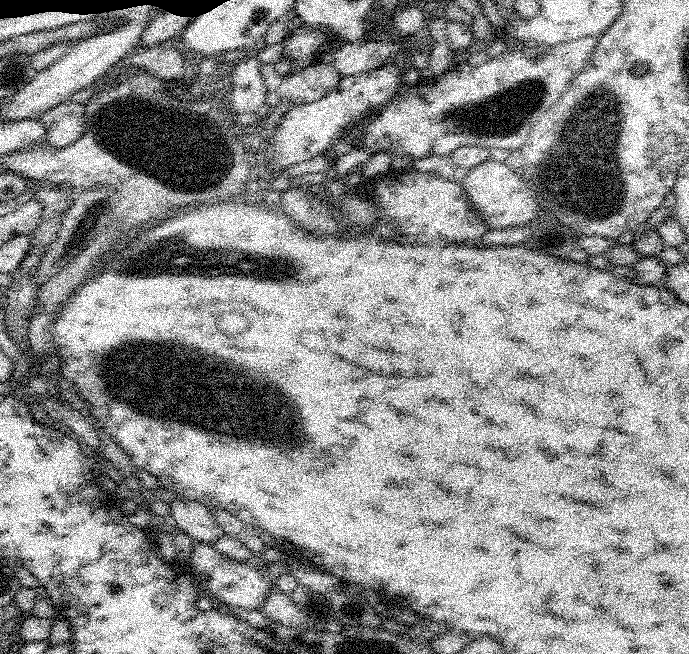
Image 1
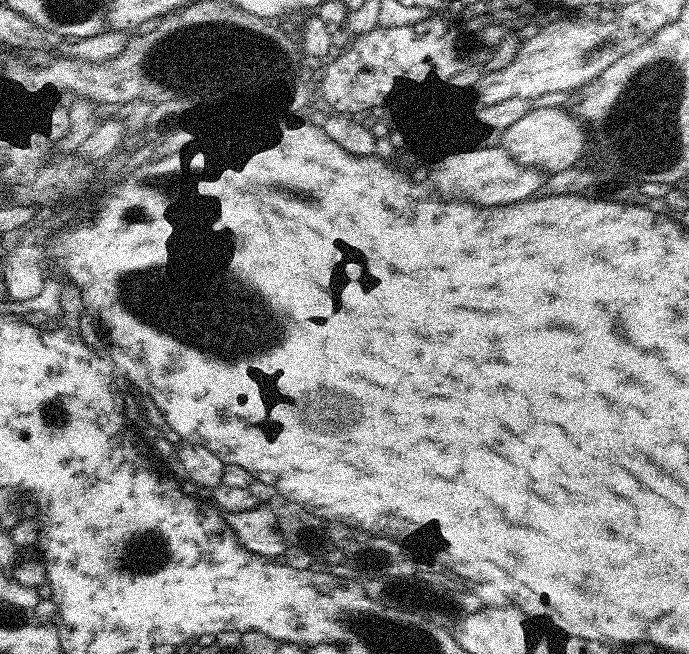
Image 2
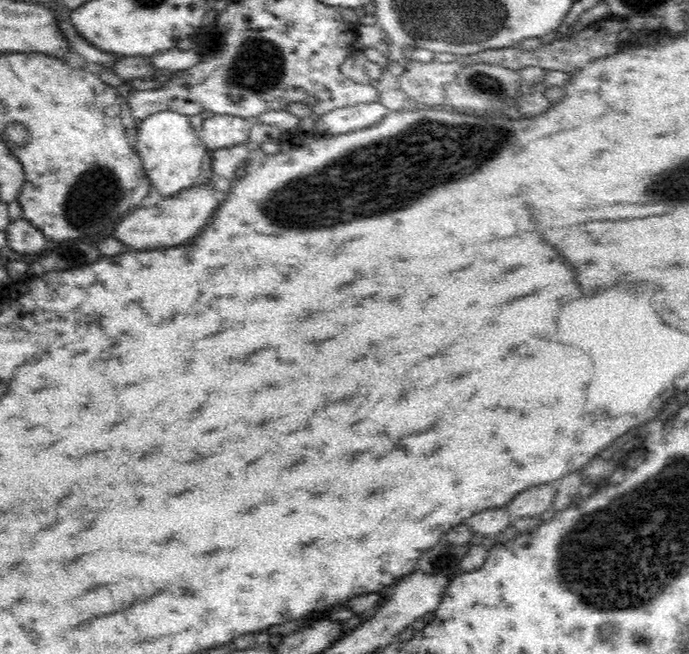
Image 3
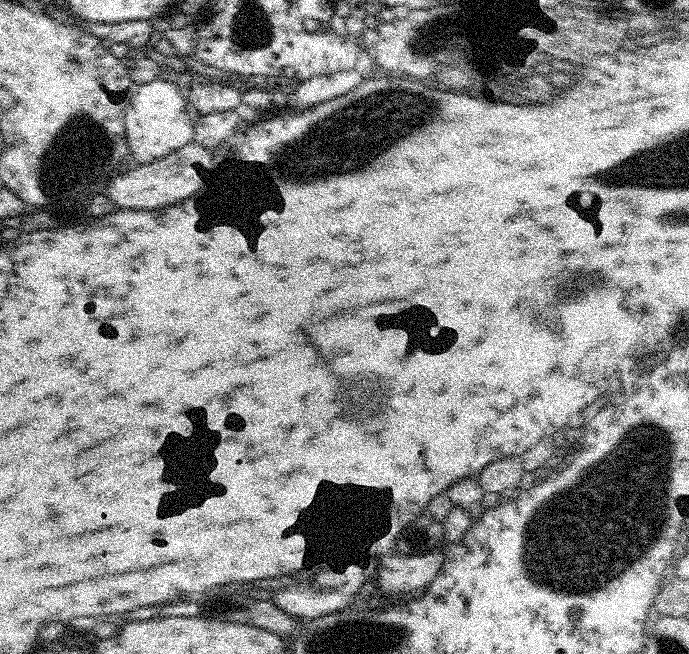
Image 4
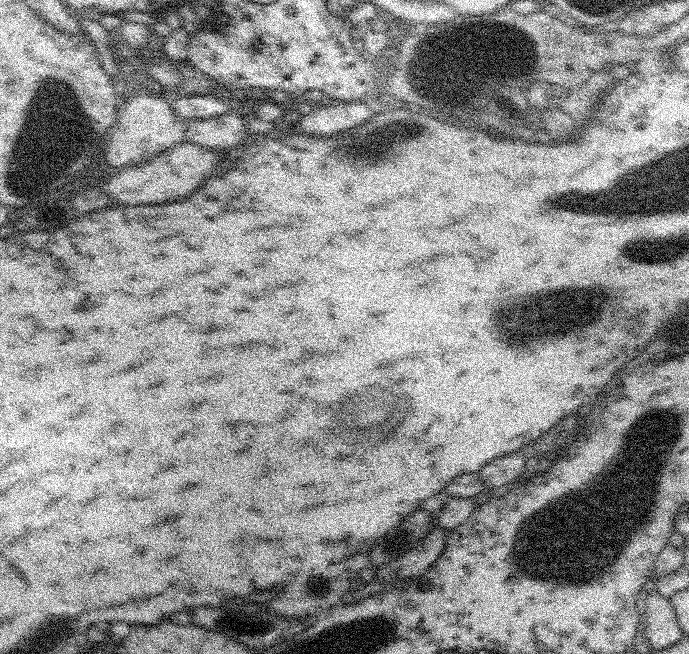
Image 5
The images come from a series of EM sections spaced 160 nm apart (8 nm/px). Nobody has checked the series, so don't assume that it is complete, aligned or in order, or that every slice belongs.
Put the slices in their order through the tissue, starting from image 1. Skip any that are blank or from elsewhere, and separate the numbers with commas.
1, 2, 5, 4, 3

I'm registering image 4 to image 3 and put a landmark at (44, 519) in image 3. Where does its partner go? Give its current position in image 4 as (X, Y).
(5, 471)

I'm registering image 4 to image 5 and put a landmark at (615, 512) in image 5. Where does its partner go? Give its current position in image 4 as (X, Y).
(610, 518)

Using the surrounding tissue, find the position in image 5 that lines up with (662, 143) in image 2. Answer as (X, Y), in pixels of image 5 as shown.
(22, 160)

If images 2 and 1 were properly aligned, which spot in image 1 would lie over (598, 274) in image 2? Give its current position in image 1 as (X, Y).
(576, 329)

